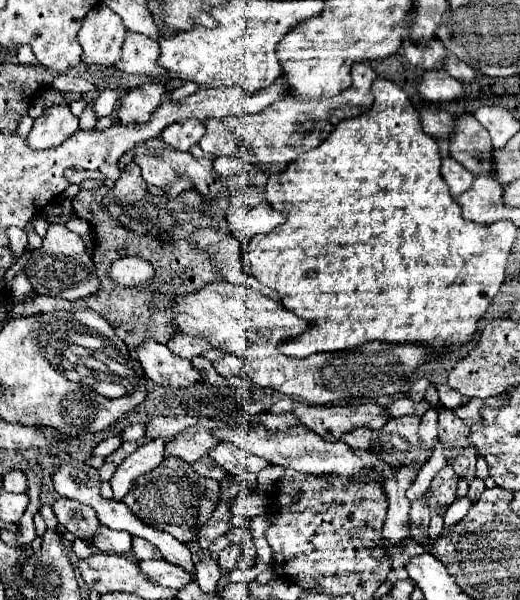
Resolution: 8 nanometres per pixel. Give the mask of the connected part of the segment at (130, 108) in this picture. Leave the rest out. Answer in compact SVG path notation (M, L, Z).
M146 83L142 87L128 91L120 99L120 105L116 109L120 123L122 125L128 125L128 123L146 125L150 117L154 115L154 111L158 109L158 105L164 101L164 95L166 95L166 87L154 85L154 83Z

